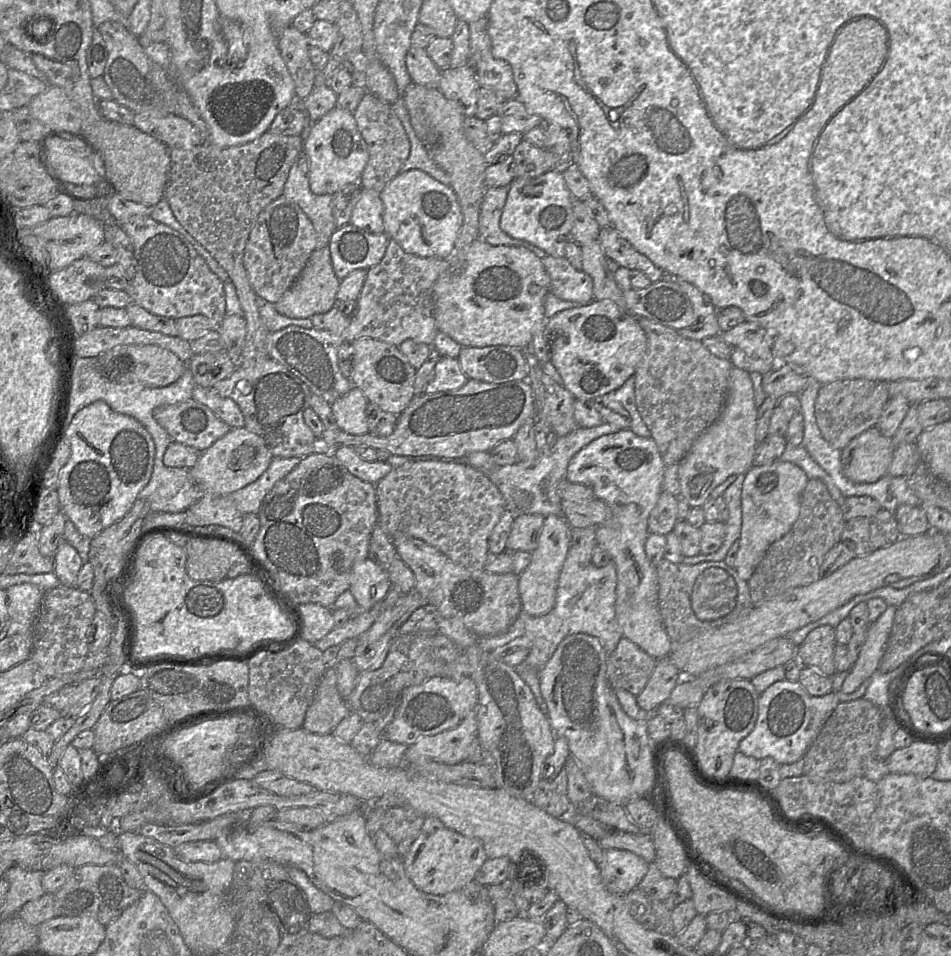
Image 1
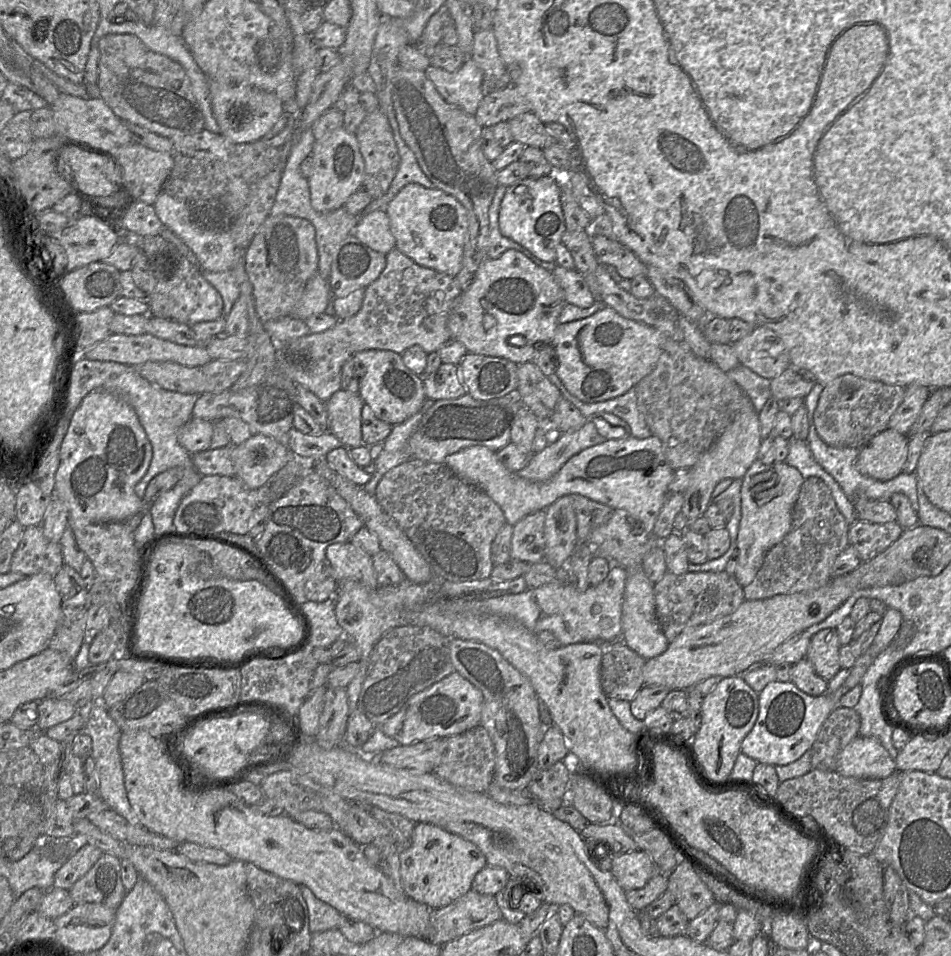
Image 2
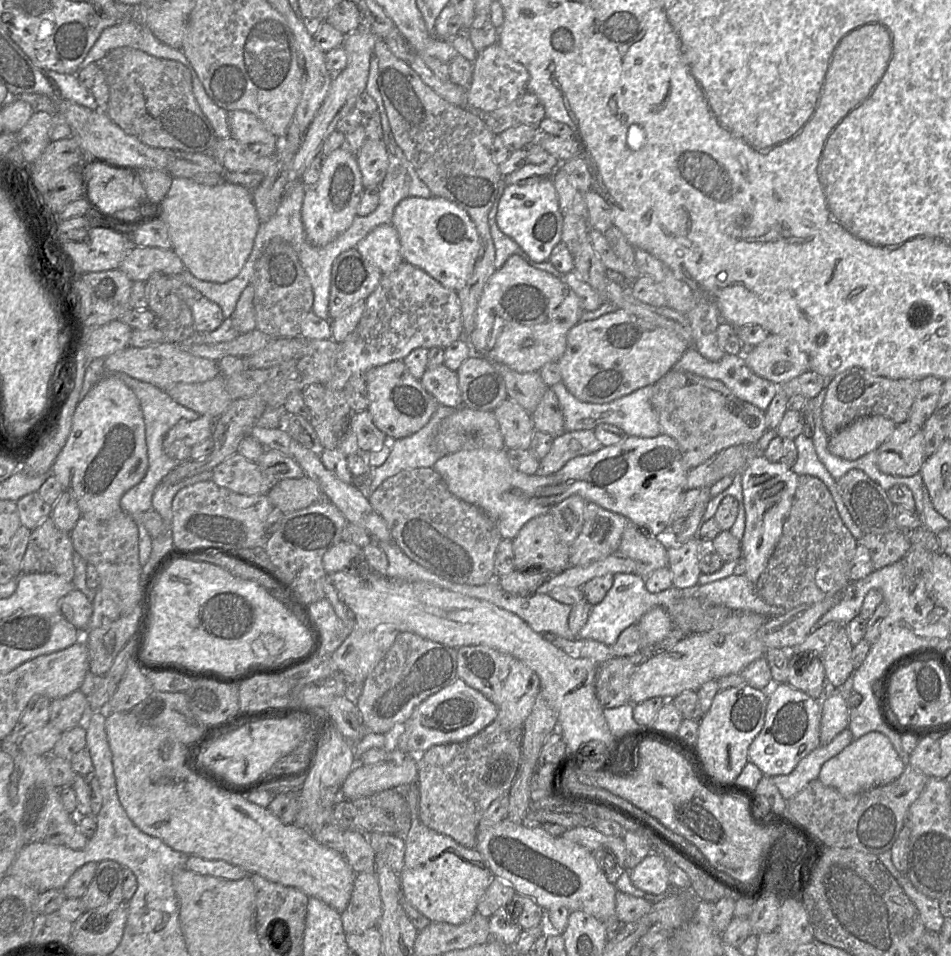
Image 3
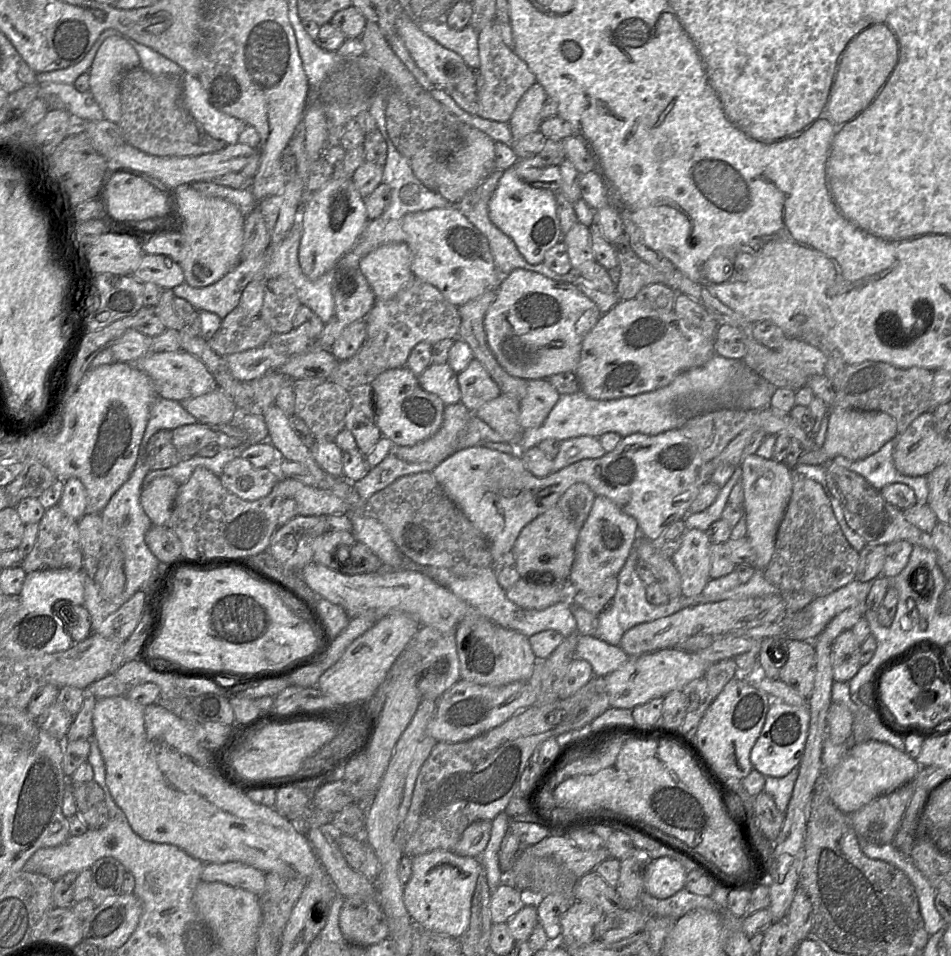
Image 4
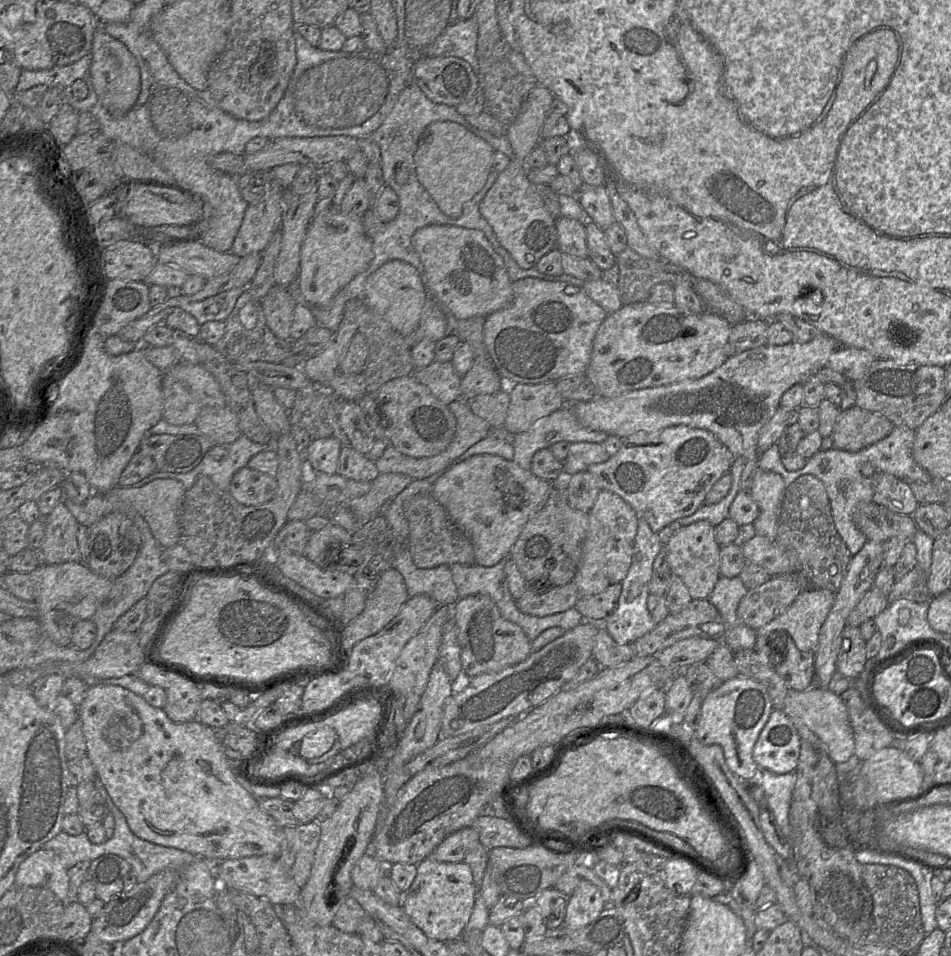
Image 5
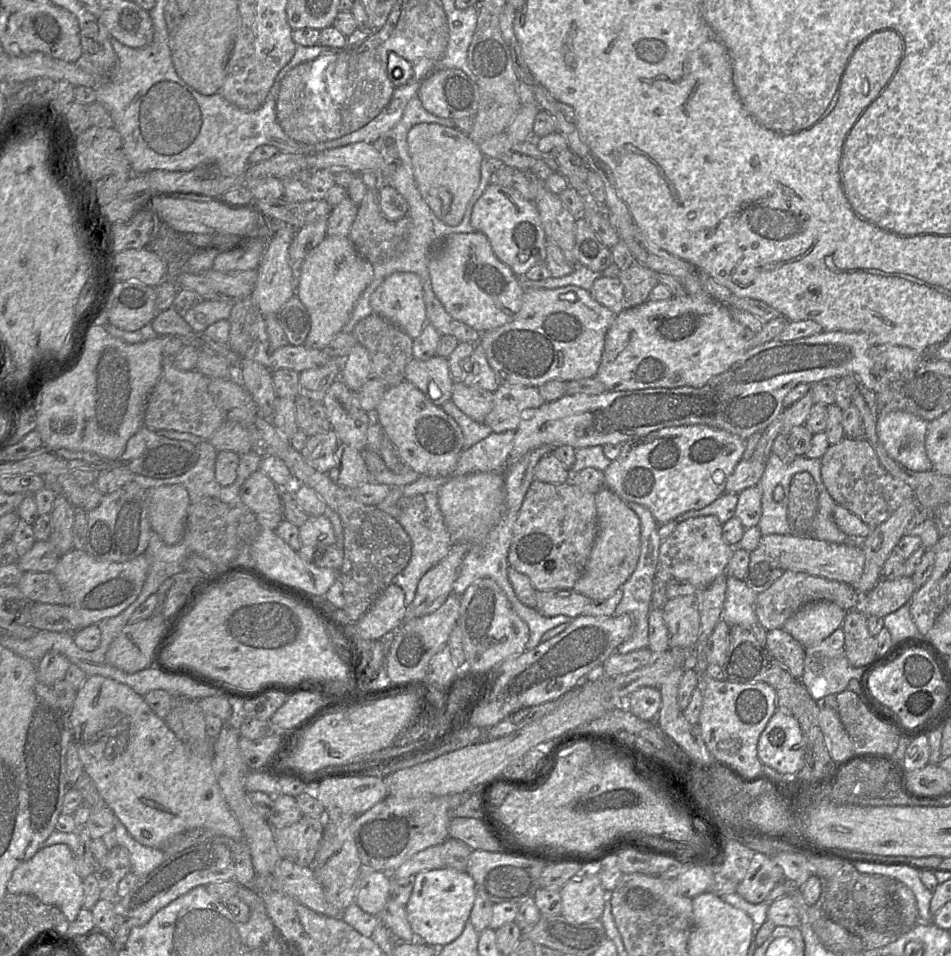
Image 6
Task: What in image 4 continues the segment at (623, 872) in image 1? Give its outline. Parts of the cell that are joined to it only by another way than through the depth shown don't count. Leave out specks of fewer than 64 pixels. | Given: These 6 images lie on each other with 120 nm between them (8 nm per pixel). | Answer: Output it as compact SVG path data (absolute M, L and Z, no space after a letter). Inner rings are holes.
M671 857L653 859L646 874L645 891L656 898L666 899L685 887L686 875L684 866Z

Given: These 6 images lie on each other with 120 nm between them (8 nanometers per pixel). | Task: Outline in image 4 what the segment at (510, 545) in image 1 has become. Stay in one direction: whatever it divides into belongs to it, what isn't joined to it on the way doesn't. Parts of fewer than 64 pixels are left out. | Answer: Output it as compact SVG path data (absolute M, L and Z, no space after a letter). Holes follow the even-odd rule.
M556 505L527 524L518 535L512 553L517 563L517 570L522 578L546 572L553 579L568 582L574 563L575 548L580 528L572 524Z

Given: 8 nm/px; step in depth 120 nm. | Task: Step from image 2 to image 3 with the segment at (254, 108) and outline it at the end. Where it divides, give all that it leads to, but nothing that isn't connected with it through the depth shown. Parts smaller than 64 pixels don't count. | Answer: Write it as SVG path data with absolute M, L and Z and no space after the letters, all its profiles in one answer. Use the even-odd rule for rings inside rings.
M244 110L228 111L231 137L237 141L252 145L263 143L279 146L279 139L252 113Z

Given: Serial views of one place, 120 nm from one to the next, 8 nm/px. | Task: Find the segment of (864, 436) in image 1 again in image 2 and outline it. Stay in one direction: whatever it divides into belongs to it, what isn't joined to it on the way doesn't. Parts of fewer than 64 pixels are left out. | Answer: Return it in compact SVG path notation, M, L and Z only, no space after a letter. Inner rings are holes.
M887 428L861 447L856 460L858 471L867 477L887 481L903 473L908 456L909 436Z

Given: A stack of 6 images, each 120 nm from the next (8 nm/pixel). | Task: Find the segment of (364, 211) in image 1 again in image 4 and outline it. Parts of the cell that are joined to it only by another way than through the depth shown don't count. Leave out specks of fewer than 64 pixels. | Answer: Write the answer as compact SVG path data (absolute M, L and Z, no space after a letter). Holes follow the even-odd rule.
M389 243L364 256L359 269L375 299L384 301L396 296L411 281L411 261L412 255L406 243Z

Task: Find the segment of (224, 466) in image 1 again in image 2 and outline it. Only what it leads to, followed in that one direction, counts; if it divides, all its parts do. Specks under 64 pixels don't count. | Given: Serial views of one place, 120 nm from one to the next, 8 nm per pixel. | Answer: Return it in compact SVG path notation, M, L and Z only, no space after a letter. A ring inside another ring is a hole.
M253 434L239 445L230 445L235 477L248 489L258 489L292 458L287 446L262 434Z

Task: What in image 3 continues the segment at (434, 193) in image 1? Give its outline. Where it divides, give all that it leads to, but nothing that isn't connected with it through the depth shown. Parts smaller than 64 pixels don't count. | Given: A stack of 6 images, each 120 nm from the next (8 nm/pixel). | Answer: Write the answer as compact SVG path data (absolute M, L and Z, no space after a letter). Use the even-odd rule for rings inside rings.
M407 197L396 205L391 224L398 233L404 261L425 271L445 288L457 292L464 287L478 258L480 240L463 209L442 197Z

